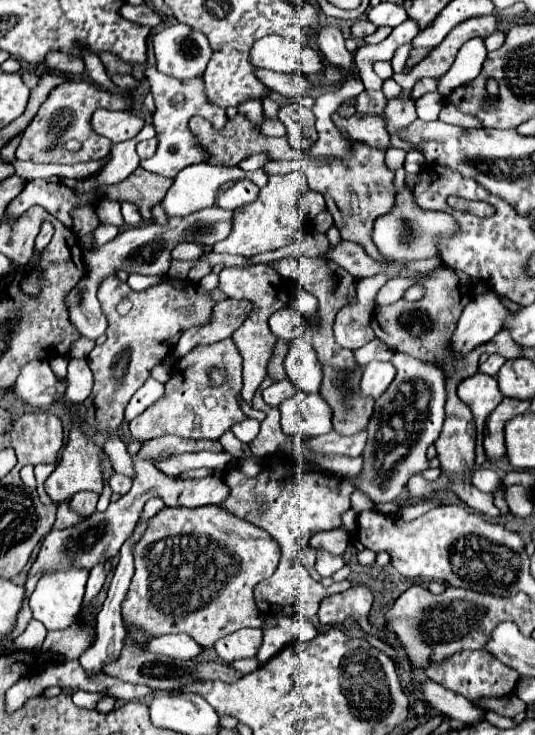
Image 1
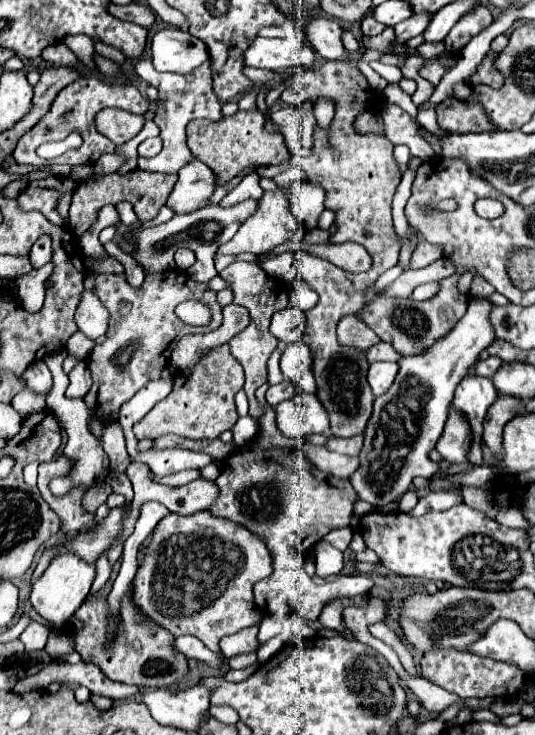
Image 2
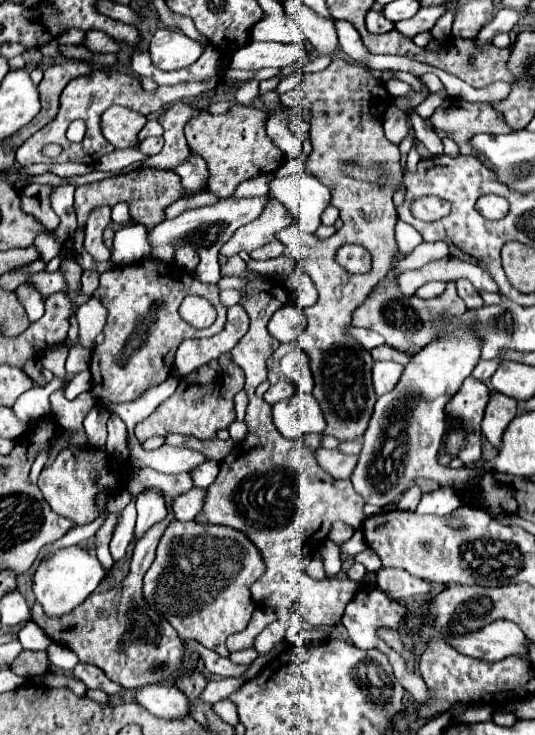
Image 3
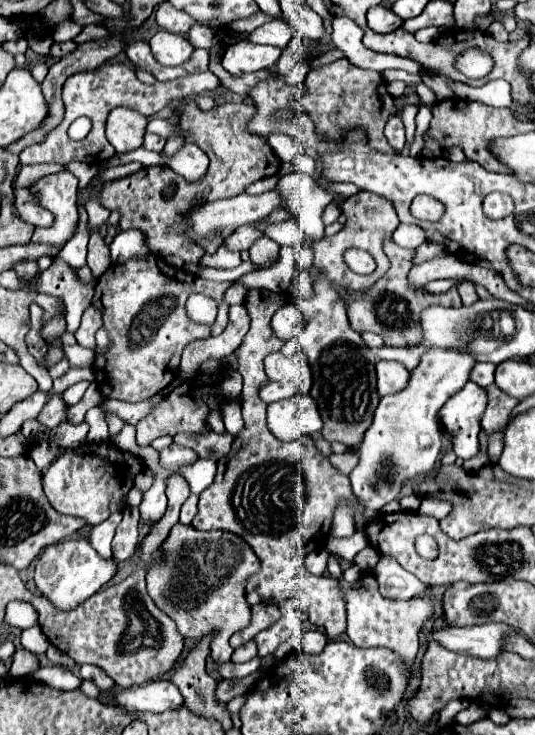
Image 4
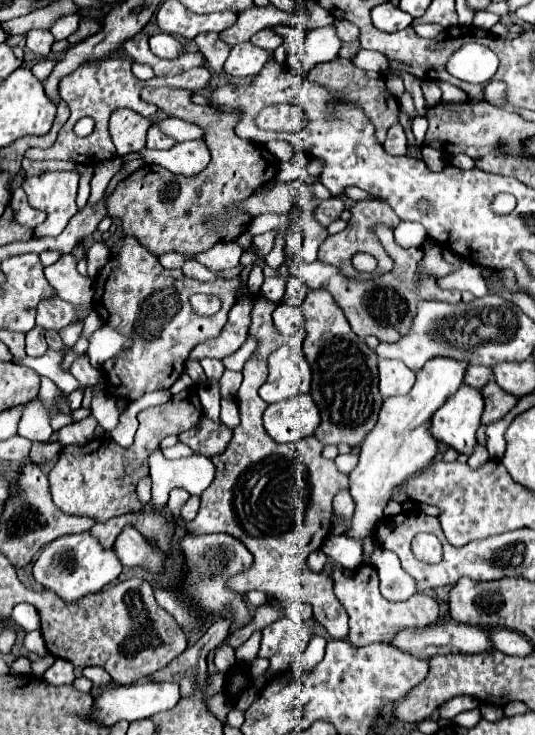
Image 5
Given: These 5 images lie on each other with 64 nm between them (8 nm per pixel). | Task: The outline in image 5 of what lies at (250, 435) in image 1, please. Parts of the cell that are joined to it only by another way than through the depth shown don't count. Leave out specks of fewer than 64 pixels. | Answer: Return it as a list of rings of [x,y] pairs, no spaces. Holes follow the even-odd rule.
[[[222,400],[222,422],[232,430],[240,424],[240,410],[234,400]]]

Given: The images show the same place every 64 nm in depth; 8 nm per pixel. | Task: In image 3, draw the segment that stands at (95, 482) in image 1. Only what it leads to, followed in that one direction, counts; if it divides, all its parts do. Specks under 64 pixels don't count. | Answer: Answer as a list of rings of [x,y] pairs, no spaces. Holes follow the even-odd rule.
[[[60,344],[60,346],[52,346],[48,352],[44,352],[44,356],[40,356],[40,362],[44,368],[50,368],[52,374],[56,378],[66,378],[66,370],[64,370],[64,362],[68,356],[68,346]],[[58,388],[56,392],[50,394],[50,410],[54,412],[56,424],[66,428],[66,432],[70,432],[68,448],[88,450],[92,454],[100,452],[98,446],[88,442],[88,436],[86,436],[84,426],[82,426],[86,414],[92,410],[94,404],[96,404],[96,400],[92,400],[90,392],[86,392],[84,398],[76,398],[76,400],[64,398],[64,388]]]

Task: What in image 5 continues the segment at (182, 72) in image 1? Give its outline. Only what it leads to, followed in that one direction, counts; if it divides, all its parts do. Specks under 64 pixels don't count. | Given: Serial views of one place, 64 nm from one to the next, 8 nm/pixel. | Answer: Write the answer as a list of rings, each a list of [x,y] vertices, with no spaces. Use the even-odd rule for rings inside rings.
[[[160,32],[160,34],[150,36],[148,42],[150,42],[150,50],[164,60],[174,60],[184,54],[184,46],[172,34]]]

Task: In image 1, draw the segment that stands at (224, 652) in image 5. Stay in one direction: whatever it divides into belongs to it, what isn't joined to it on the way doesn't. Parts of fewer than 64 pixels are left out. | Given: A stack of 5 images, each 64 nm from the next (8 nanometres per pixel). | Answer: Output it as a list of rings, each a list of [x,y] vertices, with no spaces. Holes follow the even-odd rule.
[[[212,504],[212,506],[200,506],[200,508],[186,508],[186,506],[174,506],[174,508],[162,508],[156,516],[152,516],[146,524],[146,530],[142,534],[142,538],[134,544],[132,548],[132,554],[134,554],[134,566],[136,566],[136,572],[132,576],[132,582],[130,582],[130,588],[122,600],[122,620],[128,628],[132,630],[138,630],[146,636],[162,636],[162,634],[188,634],[190,638],[194,638],[200,646],[212,646],[218,638],[222,636],[228,636],[240,628],[246,628],[246,626],[262,626],[264,624],[264,618],[260,614],[260,610],[256,608],[254,604],[254,596],[252,596],[252,590],[258,582],[266,580],[268,576],[274,574],[276,566],[278,566],[278,560],[280,560],[280,546],[278,542],[262,528],[234,516],[232,512],[228,512],[226,508],[222,508],[220,504]]]

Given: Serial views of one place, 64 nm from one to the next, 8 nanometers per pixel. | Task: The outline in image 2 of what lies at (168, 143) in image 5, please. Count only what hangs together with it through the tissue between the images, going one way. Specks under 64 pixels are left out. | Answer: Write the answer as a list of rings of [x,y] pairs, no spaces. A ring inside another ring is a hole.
[[[148,138],[148,140],[144,140],[144,142],[138,146],[138,154],[140,154],[142,158],[156,156],[160,150],[162,150],[162,140],[160,140],[160,138]]]

